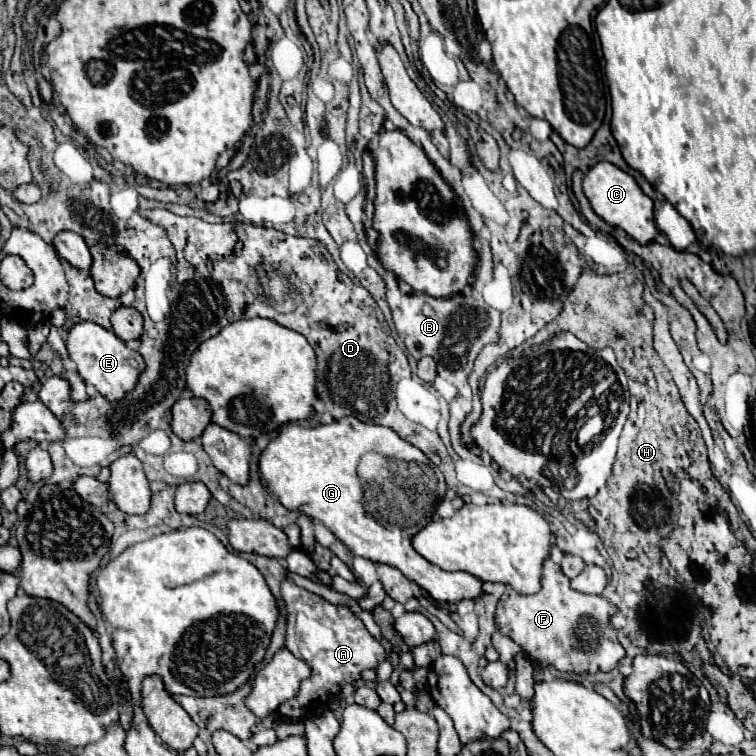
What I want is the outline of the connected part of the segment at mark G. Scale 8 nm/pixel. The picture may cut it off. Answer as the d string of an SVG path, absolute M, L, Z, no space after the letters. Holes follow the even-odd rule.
M343 417L331 425L317 427L289 423L263 449L259 475L267 483L269 493L279 495L279 501L287 509L321 521L353 555L399 569L435 601L459 603L463 599L481 597L483 589L477 577L461 571L443 571L411 549L409 539L431 521L437 503L445 495L445 483L441 471L395 431L381 425L365 425L355 417ZM369 451L383 455L387 463L385 471L375 475L373 481L363 481L361 487L357 465ZM363 501L367 501L367 509L371 511L365 511Z

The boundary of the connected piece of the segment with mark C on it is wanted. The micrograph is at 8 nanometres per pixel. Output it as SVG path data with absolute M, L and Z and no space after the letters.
M607 161L595 163L583 177L583 191L585 191L585 197L589 199L593 211L603 221L607 221L613 227L621 227L637 243L647 245L649 241L653 241L659 235L655 221L653 221L653 201L639 189L639 185L635 183L635 179L631 175L617 169L613 163L607 163Z

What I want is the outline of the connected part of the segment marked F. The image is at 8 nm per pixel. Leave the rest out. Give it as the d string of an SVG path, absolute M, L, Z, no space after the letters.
M547 559L543 563L541 589L535 595L521 595L513 587L505 591L503 609L495 613L501 633L511 637L523 653L541 663L553 665L567 673L611 671L625 657L625 649L617 641L617 633L609 623L615 607L603 595L585 595L571 589L561 567Z

